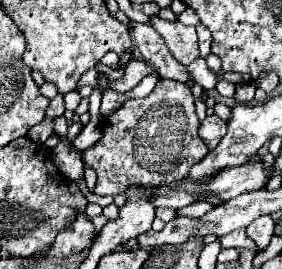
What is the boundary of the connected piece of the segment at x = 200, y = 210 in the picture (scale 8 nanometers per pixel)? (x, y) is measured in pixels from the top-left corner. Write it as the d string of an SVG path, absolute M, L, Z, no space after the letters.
M200 201L200 203L192 203L192 205L184 207L184 209L180 209L180 211L178 211L178 215L186 215L186 217L202 217L202 215L204 215L204 213L208 213L210 209L212 209L212 205L210 205L210 203Z

